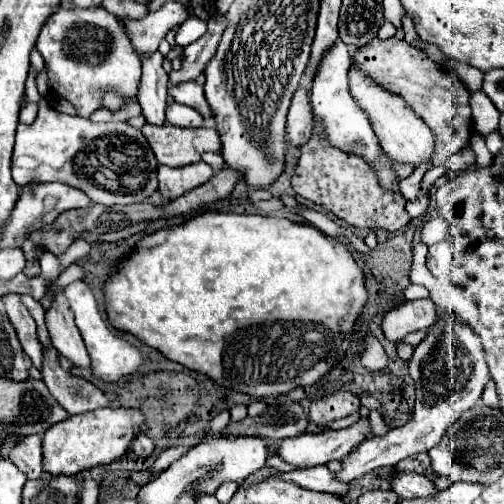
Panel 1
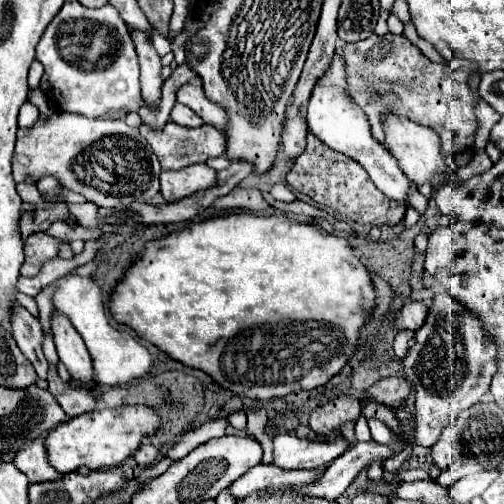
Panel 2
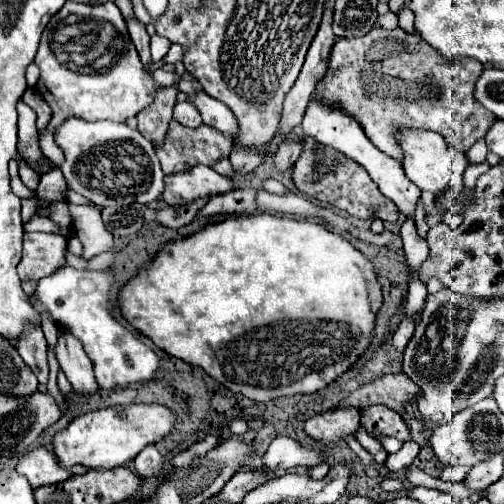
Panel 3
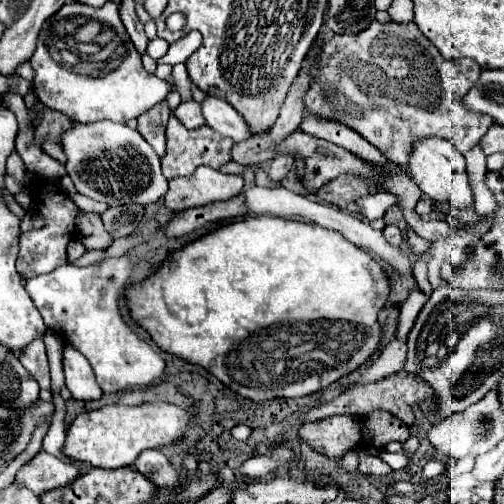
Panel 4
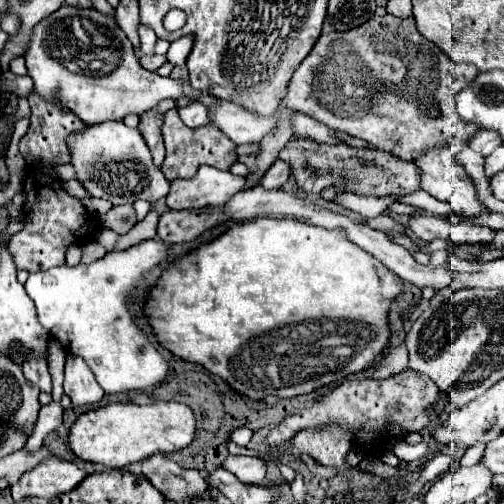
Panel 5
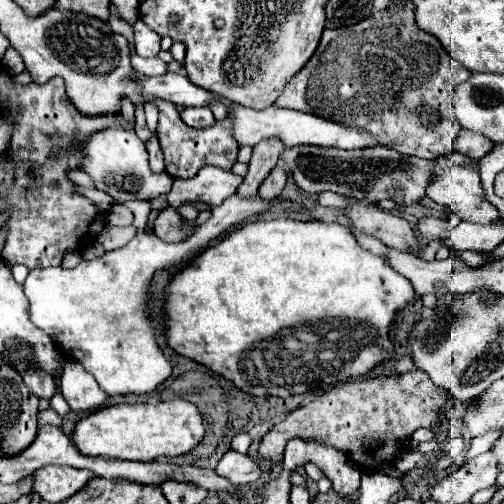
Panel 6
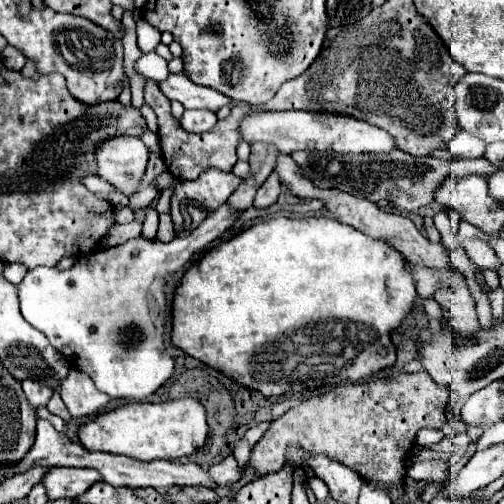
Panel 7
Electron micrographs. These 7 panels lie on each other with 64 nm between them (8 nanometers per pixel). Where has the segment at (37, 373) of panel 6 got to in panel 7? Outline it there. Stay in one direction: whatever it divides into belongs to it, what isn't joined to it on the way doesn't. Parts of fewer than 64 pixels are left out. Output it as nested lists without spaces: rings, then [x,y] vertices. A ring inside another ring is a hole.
[[[24,380],[24,382],[22,382],[22,388],[24,388],[30,404],[36,406],[36,408],[38,408],[38,406],[46,406],[48,400],[52,398],[52,392],[54,392],[52,388],[48,388],[46,384],[40,384],[40,382],[36,382],[36,380]]]

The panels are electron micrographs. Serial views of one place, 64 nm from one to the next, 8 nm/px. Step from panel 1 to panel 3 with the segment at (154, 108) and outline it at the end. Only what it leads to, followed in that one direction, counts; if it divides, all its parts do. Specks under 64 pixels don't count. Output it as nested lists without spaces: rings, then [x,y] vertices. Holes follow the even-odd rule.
[[[128,20],[128,32],[130,32],[130,38],[132,38],[132,42],[134,42],[134,46],[136,46],[138,54],[140,54],[140,60],[142,60],[142,64],[144,64],[144,72],[150,74],[150,72],[148,72],[148,66],[150,66],[154,60],[152,60],[152,56],[150,56],[150,36],[148,36],[144,24],[140,24],[140,22],[136,22],[136,20]]]

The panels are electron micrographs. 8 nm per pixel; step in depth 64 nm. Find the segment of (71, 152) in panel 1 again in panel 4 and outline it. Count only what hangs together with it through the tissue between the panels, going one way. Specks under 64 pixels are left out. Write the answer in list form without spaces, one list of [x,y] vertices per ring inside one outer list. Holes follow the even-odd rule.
[[[102,120],[96,124],[80,124],[74,122],[60,138],[64,152],[68,156],[66,174],[72,178],[76,190],[92,200],[106,202],[108,206],[124,206],[124,204],[152,204],[158,202],[168,192],[168,180],[160,172],[160,158],[154,148],[140,136],[138,130],[128,128],[126,124],[116,124],[110,120]]]

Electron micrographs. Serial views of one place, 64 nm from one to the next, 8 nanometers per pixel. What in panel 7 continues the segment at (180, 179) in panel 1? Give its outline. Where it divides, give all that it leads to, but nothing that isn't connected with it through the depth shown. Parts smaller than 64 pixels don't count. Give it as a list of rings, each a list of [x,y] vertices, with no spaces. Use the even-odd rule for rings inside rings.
[[[208,168],[202,172],[196,180],[176,180],[174,182],[174,194],[172,194],[172,208],[176,212],[176,206],[180,204],[182,196],[198,200],[204,208],[216,210],[222,206],[230,194],[242,184],[238,176],[232,172],[222,172],[216,168]]]

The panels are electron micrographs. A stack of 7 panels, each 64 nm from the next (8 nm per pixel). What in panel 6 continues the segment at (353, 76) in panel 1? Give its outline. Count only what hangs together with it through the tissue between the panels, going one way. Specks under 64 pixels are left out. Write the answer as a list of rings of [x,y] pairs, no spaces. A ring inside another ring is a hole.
[[[438,156],[438,158],[432,160],[432,164],[434,164],[434,172],[432,172],[430,184],[426,186],[426,194],[434,202],[446,204],[464,222],[492,224],[492,220],[498,218],[498,210],[484,196],[484,190],[482,190],[482,184],[480,184],[480,176],[478,176],[476,170],[468,170],[464,166],[456,166],[456,164],[450,162],[448,156]]]

